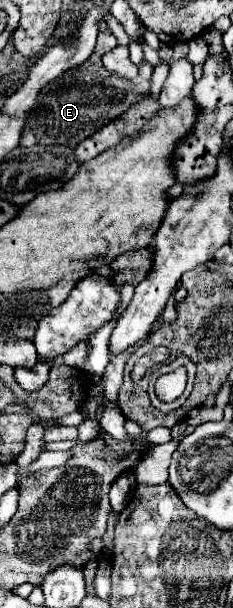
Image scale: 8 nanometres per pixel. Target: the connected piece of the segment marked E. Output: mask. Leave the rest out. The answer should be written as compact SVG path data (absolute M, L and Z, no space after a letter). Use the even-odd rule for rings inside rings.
M110 31L100 33L96 41L96 49L86 59L84 65L66 71L60 79L52 81L40 91L38 103L24 125L20 145L30 147L34 143L42 143L42 145L72 145L74 147L86 137L94 135L96 125L98 129L102 129L104 125L108 125L110 121L126 113L130 105L134 105L140 97L144 97L150 91L150 79L152 79L154 67L148 61L140 63L140 73L132 81L122 79L104 69L100 57L112 51L116 45L118 45L116 37Z

